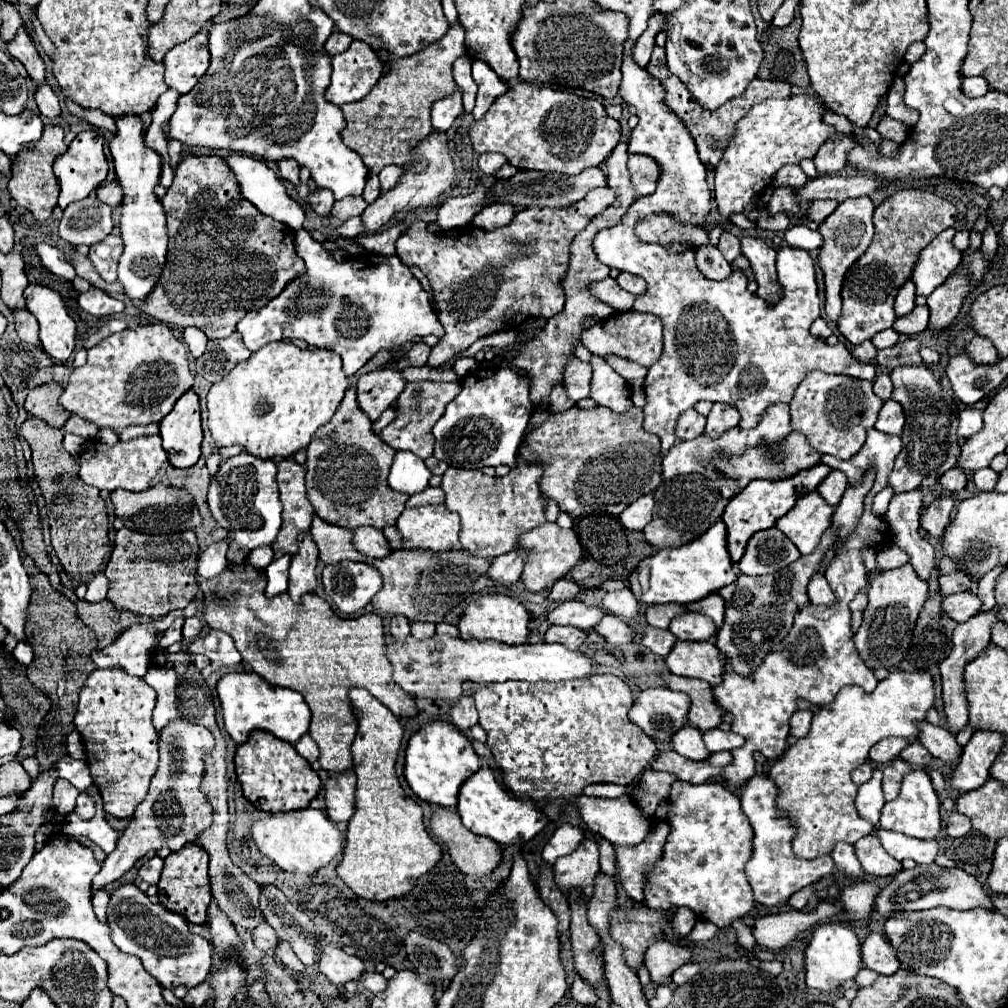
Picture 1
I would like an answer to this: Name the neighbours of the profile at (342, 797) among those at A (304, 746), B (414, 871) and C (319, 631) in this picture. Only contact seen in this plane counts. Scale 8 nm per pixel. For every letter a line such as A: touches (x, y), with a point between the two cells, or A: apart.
A: apart
B: touches (355, 794)
C: touches (341, 772)

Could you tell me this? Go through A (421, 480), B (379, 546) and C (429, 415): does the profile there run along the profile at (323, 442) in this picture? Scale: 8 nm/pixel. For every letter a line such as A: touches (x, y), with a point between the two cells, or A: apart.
A: touches (388, 481)
B: touches (365, 526)
C: touches (386, 443)

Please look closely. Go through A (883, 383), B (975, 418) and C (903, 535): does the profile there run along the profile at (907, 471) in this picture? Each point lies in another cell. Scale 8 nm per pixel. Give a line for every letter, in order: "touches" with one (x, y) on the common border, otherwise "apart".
A: touches (892, 384)
B: touches (957, 422)
C: touches (906, 491)

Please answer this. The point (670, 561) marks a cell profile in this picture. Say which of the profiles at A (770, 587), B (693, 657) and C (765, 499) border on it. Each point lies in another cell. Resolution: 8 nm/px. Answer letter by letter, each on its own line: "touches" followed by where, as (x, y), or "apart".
A: touches (729, 584)
B: apart
C: touches (727, 542)

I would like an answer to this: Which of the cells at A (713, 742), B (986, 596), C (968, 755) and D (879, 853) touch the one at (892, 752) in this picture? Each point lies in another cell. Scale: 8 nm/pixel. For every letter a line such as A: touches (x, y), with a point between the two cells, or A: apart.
A: apart
B: apart
C: apart
D: apart

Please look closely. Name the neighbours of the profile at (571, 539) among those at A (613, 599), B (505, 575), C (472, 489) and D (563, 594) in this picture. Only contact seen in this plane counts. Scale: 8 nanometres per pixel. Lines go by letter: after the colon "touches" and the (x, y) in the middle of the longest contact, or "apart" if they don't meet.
A: apart
B: touches (523, 561)
C: touches (526, 531)
D: touches (556, 581)

